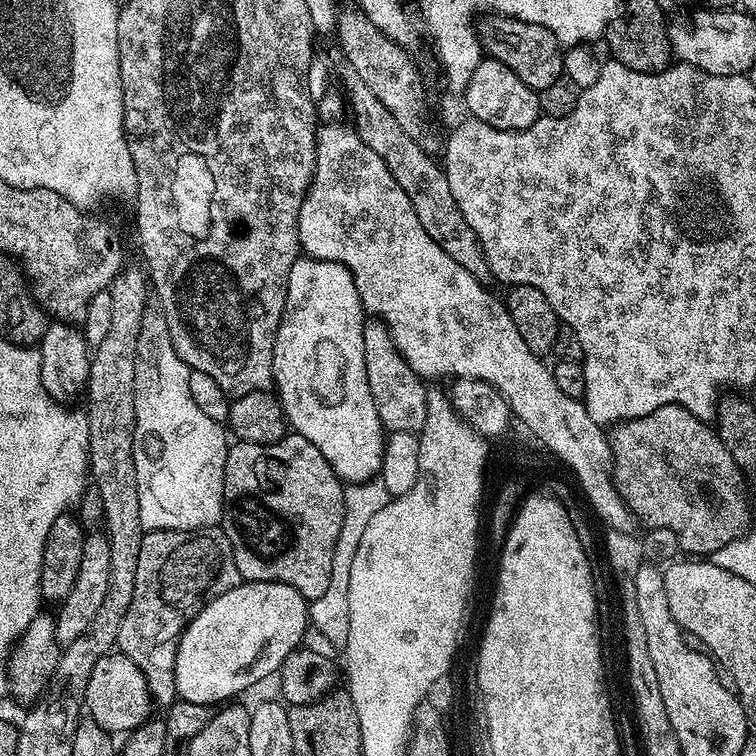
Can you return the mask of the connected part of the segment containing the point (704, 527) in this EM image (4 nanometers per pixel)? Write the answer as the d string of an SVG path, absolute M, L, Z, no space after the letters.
M680 404L660 406L642 418L621 421L609 437L613 480L637 521L647 529L674 530L679 549L694 558L706 558L751 531L752 510L744 486L745 475L734 462L711 425Z

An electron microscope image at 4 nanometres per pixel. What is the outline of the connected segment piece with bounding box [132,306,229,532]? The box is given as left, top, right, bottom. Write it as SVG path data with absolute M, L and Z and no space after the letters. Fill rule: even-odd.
M152 306L152 307L149 307L149 308L148 308L148 309L147 309L147 311L145 311L145 314L144 314L144 317L143 317L143 318L142 318L142 326L141 326L141 327L140 327L140 333L139 333L139 334L138 334L138 350L137 350L137 351L136 351L136 377L135 377L135 378L134 378L134 414L135 414L135 415L136 415L136 425L135 425L135 426L134 426L134 450L133 450L133 451L132 451L132 453L133 453L133 454L134 454L134 474L138 474L138 475L139 475L139 476L141 476L141 477L143 477L143 476L144 476L144 475L145 475L145 472L146 472L146 470L145 470L145 469L144 469L144 428L149 428L149 430L150 430L150 431L152 431L152 432L160 432L160 488L161 488L161 490L162 490L162 491L164 491L164 493L162 493L162 494L161 494L161 496L160 496L160 504L161 504L161 505L160 505L160 504L156 504L156 500L155 500L155 498L154 498L154 497L152 497L152 496L148 496L148 495L145 495L145 496L144 496L144 497L143 497L143 499L141 499L141 502L140 502L140 521L141 521L141 522L142 522L142 526L143 526L143 527L144 527L144 529L145 529L145 530L151 530L151 531L154 531L154 532L157 532L157 531L158 531L158 530L162 530L162 529L163 529L163 528L165 528L165 529L166 529L166 530L178 530L178 531L179 531L179 532L194 532L194 531L197 531L197 530L207 530L207 529L210 529L210 528L214 528L214 527L217 527L217 524L218 524L218 520L217 520L217 517L216 517L216 520L215 520L215 518L214 518L214 517L212 517L212 516L204 516L204 504L203 504L203 500L204 500L204 499L206 499L206 498L207 498L207 496L208 496L208 495L212 495L212 496L216 496L216 497L219 497L219 496L220 496L220 495L221 495L221 492L222 492L222 470L223 470L223 468L224 468L224 467L225 467L225 466L226 466L226 458L227 458L227 457L228 457L228 450L229 450L229 445L228 445L228 444L227 444L227 443L225 443L225 444L207 444L207 442L206 442L206 441L204 441L204 440L208 440L208 439L210 439L210 438L211 438L211 436L213 436L213 438L214 438L214 439L216 439L216 440L220 440L220 439L222 439L222 438L223 438L223 436L224 436L224 432L225 432L225 436L226 436L226 430L225 430L225 427L224 427L224 426L223 426L223 425L220 425L220 424L218 424L218 421L217 421L217 420L215 420L215 419L214 419L214 418L206 418L206 414L202 414L202 410L198 410L198 405L197 405L197 404L195 404L195 403L194 403L194 398L193 398L193 397L192 397L192 396L191 396L191 394L190 394L190 374L191 374L191 373L192 373L192 369L191 369L191 368L189 368L189 366L188 366L188 364L187 364L187 363L186 363L186 362L182 362L182 358L178 358L178 354L177 354L177 353L176 353L176 351L175 351L175 350L174 350L174 346L173 346L173 345L172 345L172 339L171 339L171 338L170 338L170 330L169 330L169 329L168 329L168 327L167 327L167 326L166 326L166 318L165 318L165 317L164 317L164 313L163 313L163 312L161 312L161 311L160 311L160 309L159 309L159 307L156 307L156 306ZM183 436L201 436L201 438L202 438L202 439L204 439L204 440L196 440L196 441L194 441L194 442L193 442L193 444L183 444L183 442L182 442L182 441L180 441L180 439L182 439L182 438L183 438Z

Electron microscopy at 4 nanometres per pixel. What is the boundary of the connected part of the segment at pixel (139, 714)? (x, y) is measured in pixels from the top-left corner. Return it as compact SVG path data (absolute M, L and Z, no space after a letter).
M113 650L107 656L98 658L94 670L90 674L90 683L86 686L84 707L87 715L102 730L113 734L127 734L135 728L141 728L153 715L154 701L146 678L130 658L126 658L118 650Z

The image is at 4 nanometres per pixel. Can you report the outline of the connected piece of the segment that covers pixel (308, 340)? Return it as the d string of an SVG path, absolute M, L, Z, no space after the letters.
M297 258L290 270L284 313L272 351L272 383L291 431L314 442L334 474L348 484L362 484L377 475L384 458L386 429L380 420L370 382L366 378L364 325L366 309L358 294L352 271L333 260Z

